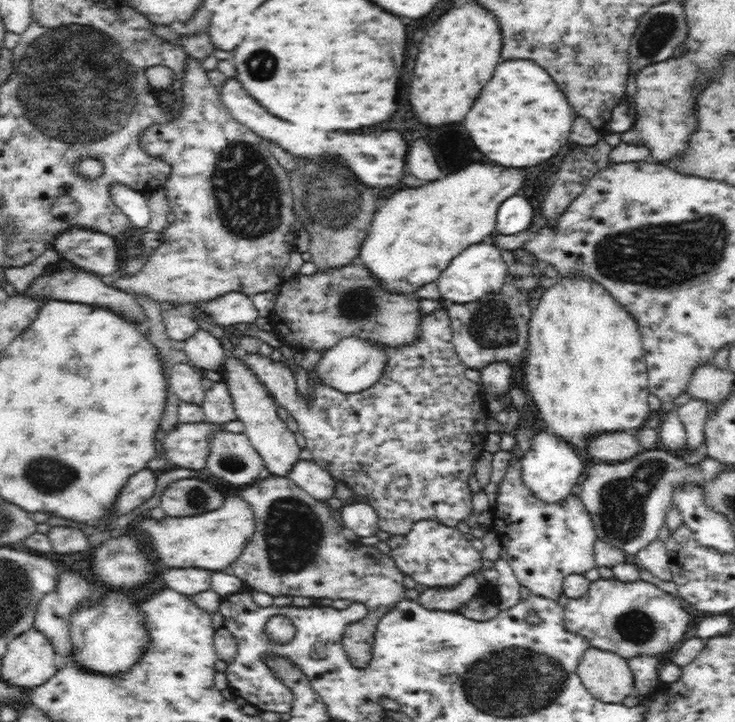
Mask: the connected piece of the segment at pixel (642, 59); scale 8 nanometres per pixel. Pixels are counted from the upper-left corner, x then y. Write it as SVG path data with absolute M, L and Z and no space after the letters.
M668 1L650 8L642 18L639 18L638 26L629 44L629 70L638 72L648 65L670 59L687 37L689 31L687 28L683 2Z

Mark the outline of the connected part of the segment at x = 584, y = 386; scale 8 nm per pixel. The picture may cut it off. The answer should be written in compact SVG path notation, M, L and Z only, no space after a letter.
M572 275L571 277L562 277L558 284L544 288L541 297L536 300L532 308L531 317L529 320L529 335L527 338L527 349L530 355L527 360L524 360L523 369L526 372L526 392L530 393L530 398L534 401L536 408L540 411L540 415L546 423L547 430L554 435L558 435L560 439L564 439L582 453L586 459L589 459L587 452L587 440L594 435L603 432L618 432L628 431L632 433L638 432L643 424L652 417L654 412L648 406L647 391L647 366L644 362L644 349L641 341L641 330L638 328L638 323L630 316L630 313L622 306L602 285L590 279L586 275Z

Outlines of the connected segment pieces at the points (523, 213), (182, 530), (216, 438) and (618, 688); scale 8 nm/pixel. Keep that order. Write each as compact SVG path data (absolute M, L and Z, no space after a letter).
M512 196L500 204L497 212L496 232L503 235L528 230L534 220L532 204L522 196Z
M228 496L224 504L213 511L194 516L167 516L140 521L140 534L146 536L158 563L168 568L200 568L208 571L229 570L242 554L246 542L254 534L254 511L250 503L240 496Z
M216 430L208 438L208 454L205 466L218 480L225 480L234 486L244 486L259 480L260 472L265 468L260 453L252 446L250 439L242 432L228 432Z
M587 648L577 673L587 692L601 702L618 704L628 696L638 695L628 659L614 652Z

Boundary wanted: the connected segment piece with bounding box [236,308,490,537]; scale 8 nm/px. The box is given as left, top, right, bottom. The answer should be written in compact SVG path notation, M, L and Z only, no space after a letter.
M444 308L442 310L434 310L430 314L424 314L420 320L420 338L414 342L414 344L408 344L408 346L400 346L389 350L388 366L386 372L373 384L369 389L362 392L344 394L327 384L323 384L317 374L315 373L315 366L311 372L308 372L308 379L313 378L313 384L315 384L315 397L312 404L308 404L309 395L307 400L304 397L300 397L296 391L296 383L294 375L292 374L292 363L287 362L273 362L269 357L258 355L258 353L241 352L237 350L236 357L246 364L254 375L260 379L260 384L264 385L264 389L268 389L268 393L274 397L276 405L283 406L288 412L295 418L299 426L299 432L304 436L307 444L307 449L312 453L312 460L325 468L340 484L346 484L352 488L353 492L359 495L360 500L364 500L364 503L372 505L372 508L377 512L378 524L381 530L389 532L393 536L404 536L417 520L422 519L434 519L440 521L444 525L451 527L458 526L462 520L466 521L470 513L472 512L472 490L468 485L468 477L474 473L474 465L480 458L483 452L484 441L488 434L485 424L490 414L485 407L485 399L483 398L483 390L480 382L474 382L469 380L464 371L467 367L460 361L458 353L452 340L452 329L449 314Z

